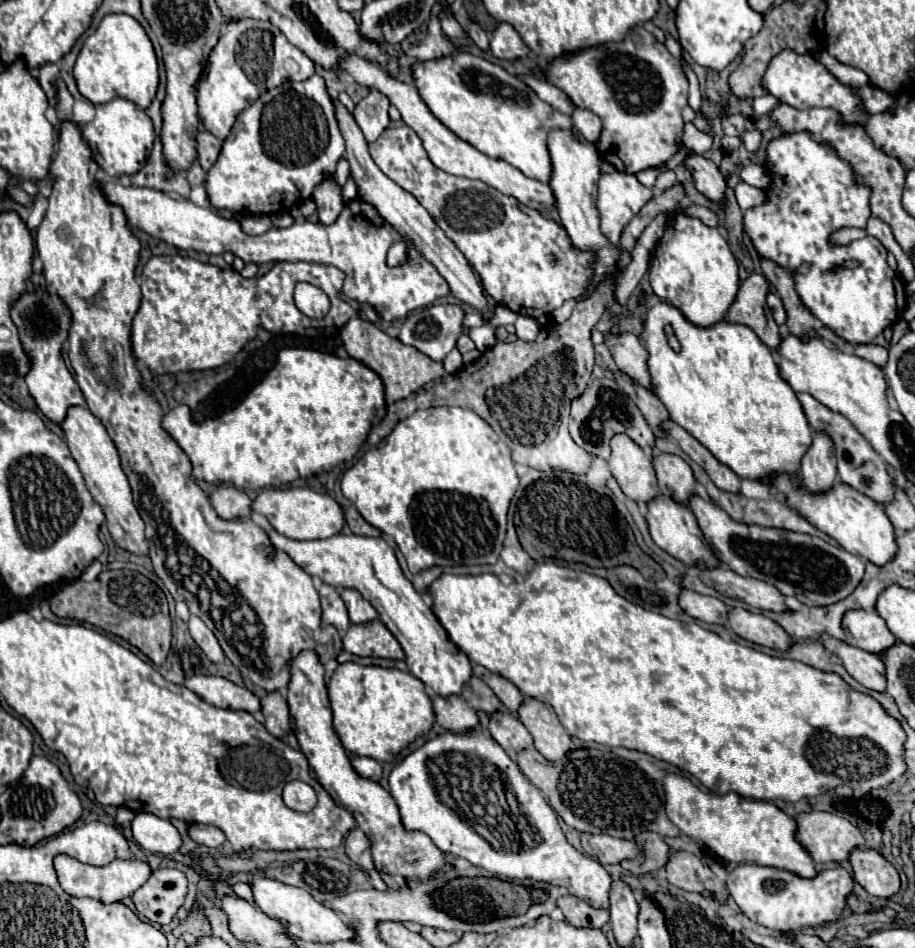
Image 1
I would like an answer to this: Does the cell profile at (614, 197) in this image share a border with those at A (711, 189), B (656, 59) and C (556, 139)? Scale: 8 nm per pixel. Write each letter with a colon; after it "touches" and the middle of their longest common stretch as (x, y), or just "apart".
A: apart
B: touches (624, 172)
C: touches (599, 216)

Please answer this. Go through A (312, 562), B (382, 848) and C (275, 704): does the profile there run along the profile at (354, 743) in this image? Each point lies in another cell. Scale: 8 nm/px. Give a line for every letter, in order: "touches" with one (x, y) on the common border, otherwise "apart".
A: touches (416, 677)
B: touches (332, 718)
C: apart

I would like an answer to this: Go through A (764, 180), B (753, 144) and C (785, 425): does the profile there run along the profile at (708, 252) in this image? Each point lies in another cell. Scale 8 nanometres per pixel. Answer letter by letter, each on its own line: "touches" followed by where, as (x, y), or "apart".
A: apart
B: apart
C: touches (688, 318)

